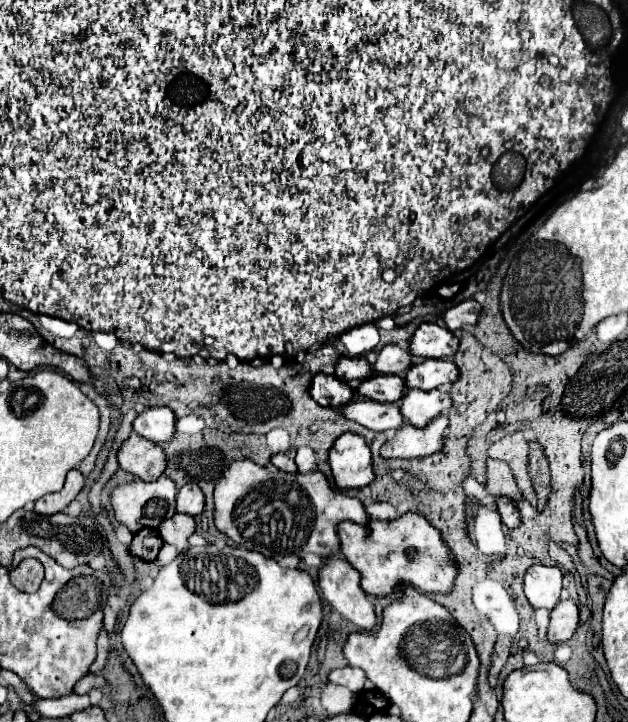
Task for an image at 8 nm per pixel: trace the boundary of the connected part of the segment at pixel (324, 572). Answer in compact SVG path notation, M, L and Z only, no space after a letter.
M330 556L318 574L318 588L324 600L346 620L362 630L374 630L378 624L374 604L360 586L360 572L346 560Z

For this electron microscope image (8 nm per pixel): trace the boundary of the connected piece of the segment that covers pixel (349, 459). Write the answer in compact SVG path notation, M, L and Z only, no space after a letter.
M350 432L342 434L330 448L330 466L338 488L360 490L374 482L372 454L362 436Z

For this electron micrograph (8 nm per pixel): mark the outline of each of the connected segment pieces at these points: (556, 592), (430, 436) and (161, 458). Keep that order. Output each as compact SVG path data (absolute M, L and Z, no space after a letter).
M532 566L524 578L524 594L534 608L552 610L560 600L562 572L558 566Z
M438 416L428 428L416 428L404 424L396 430L396 436L382 446L384 458L418 458L440 452L444 448L444 430L448 428L448 418Z
M132 434L122 444L122 448L118 450L118 462L122 470L132 472L144 482L158 480L168 466L162 448L150 440L144 440L138 434Z

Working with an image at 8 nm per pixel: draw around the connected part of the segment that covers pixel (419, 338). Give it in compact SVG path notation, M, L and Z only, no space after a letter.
M420 324L410 342L412 354L422 358L450 358L458 352L460 340L438 324Z

